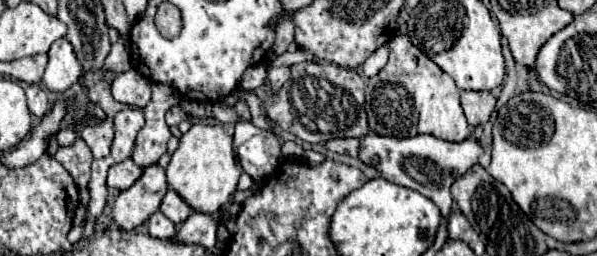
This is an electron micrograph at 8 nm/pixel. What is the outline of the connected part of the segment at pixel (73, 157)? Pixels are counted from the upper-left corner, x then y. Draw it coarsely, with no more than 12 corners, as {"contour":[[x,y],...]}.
{"contour":[[81,139],[55,159],[79,189],[87,187],[93,155]]}

